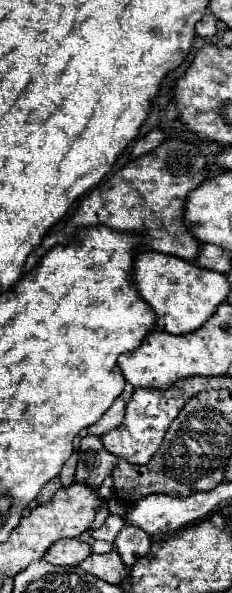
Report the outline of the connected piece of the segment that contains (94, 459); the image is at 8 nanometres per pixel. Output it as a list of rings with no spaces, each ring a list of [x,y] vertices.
[[[85,436],[81,440],[81,448],[79,448],[79,464],[77,464],[77,474],[75,474],[75,482],[77,484],[85,484],[91,490],[97,490],[101,486],[101,482],[111,476],[115,464],[119,462],[117,456],[109,454],[99,436]]]

